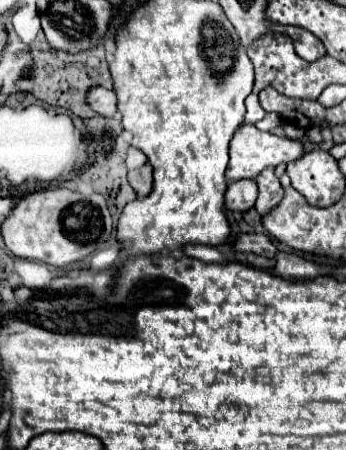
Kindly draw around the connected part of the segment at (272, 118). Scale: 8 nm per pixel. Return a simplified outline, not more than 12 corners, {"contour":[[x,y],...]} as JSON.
{"contour":[[266,114],[256,122],[260,130],[274,130],[284,124],[280,116]]}

